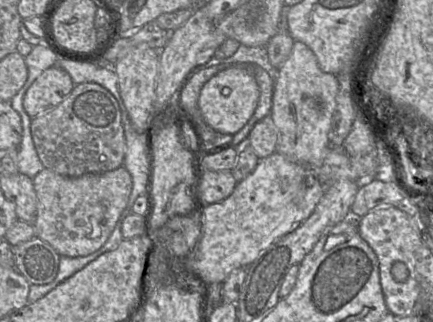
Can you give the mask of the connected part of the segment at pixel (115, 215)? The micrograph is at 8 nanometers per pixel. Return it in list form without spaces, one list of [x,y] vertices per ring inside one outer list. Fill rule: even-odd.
[[[123,166],[80,177],[65,177],[43,169],[32,181],[36,193],[36,216],[32,223],[35,236],[48,243],[60,257],[83,257],[100,249],[113,232],[132,190],[132,178]]]

